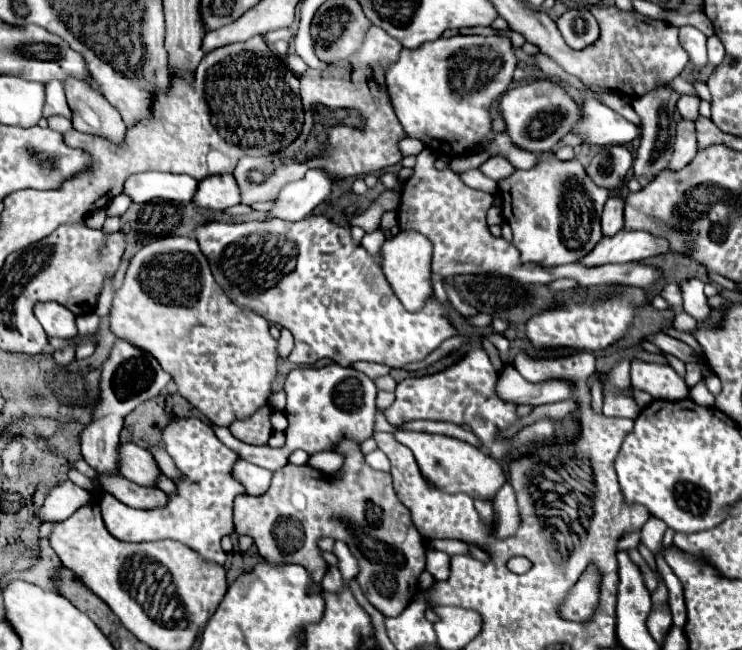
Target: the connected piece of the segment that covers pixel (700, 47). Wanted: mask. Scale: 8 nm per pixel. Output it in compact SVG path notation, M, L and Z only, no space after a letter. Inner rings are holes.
M687 25L679 29L679 41L689 55L689 61L695 65L697 71L701 71L707 65L707 47L705 47L707 37L699 29Z

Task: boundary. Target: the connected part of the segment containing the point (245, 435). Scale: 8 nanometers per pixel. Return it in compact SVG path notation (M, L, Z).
M269 405L259 407L251 417L243 419L243 421L233 421L229 425L229 431L233 437L237 437L243 443L251 443L251 445L267 445L269 437L271 437L271 417L273 409Z

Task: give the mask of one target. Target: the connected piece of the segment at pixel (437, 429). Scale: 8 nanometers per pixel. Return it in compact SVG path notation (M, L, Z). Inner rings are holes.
M411 421L407 423L403 429L411 429L411 431L429 431L429 433L441 433L441 435L451 435L451 437L457 437L457 439L463 439L479 449L483 449L481 441L477 441L477 437L473 435L473 431L467 431L463 427L457 427L453 423L435 423L435 421Z

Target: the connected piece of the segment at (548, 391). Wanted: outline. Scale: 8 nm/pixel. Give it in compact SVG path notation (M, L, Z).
M505 367L499 373L499 385L495 389L503 401L515 401L515 405L545 405L557 403L571 397L571 385L565 381L547 381L547 383L529 383L525 381L515 367Z

